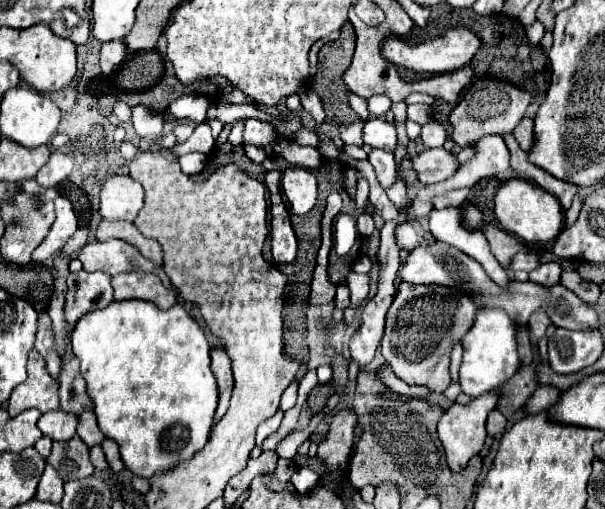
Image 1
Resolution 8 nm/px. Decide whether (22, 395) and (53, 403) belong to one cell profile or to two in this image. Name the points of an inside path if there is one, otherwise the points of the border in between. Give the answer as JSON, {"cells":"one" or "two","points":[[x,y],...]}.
{"cells":"one","points":[[54,396]]}

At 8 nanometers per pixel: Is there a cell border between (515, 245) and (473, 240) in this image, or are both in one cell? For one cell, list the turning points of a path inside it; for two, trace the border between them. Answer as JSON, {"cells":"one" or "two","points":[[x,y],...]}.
{"cells":"two","points":[[481,229],[484,232],[484,235],[487,237],[487,240],[489,241],[491,252],[495,255],[495,258],[501,263],[501,266],[507,269]]}

